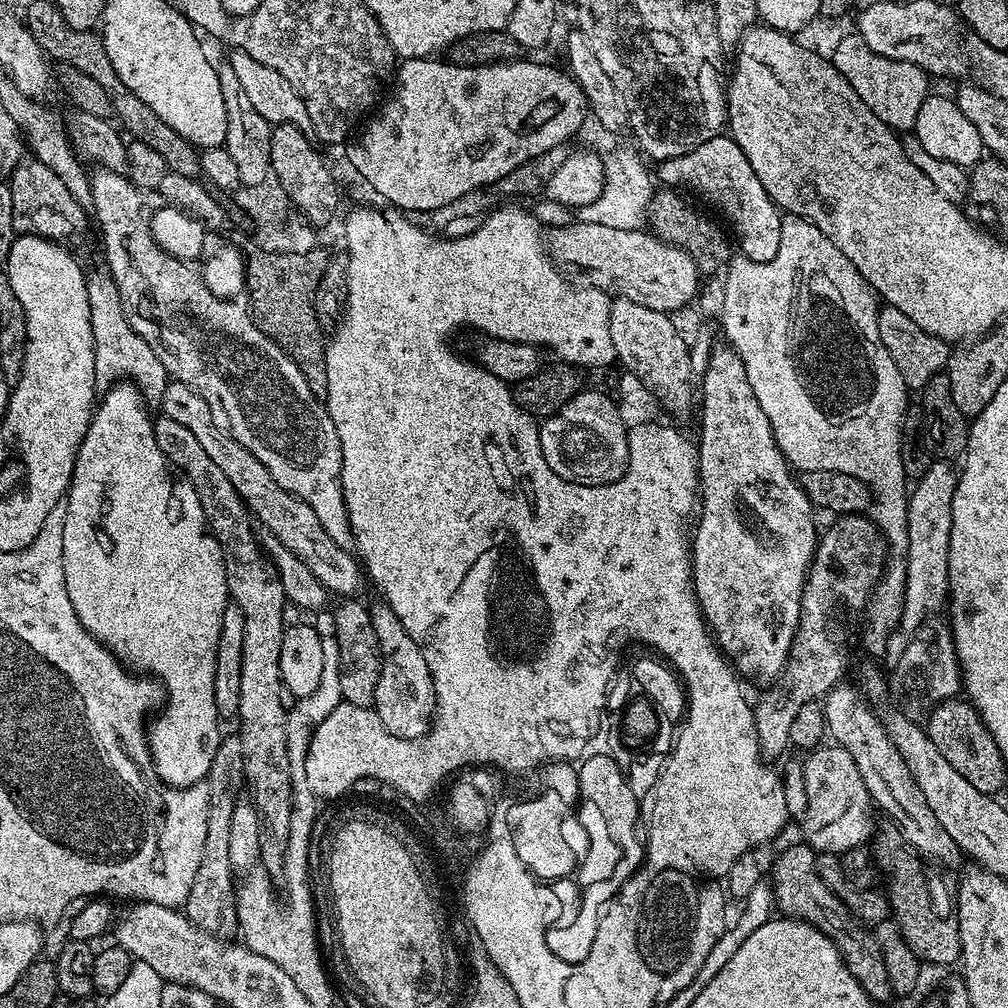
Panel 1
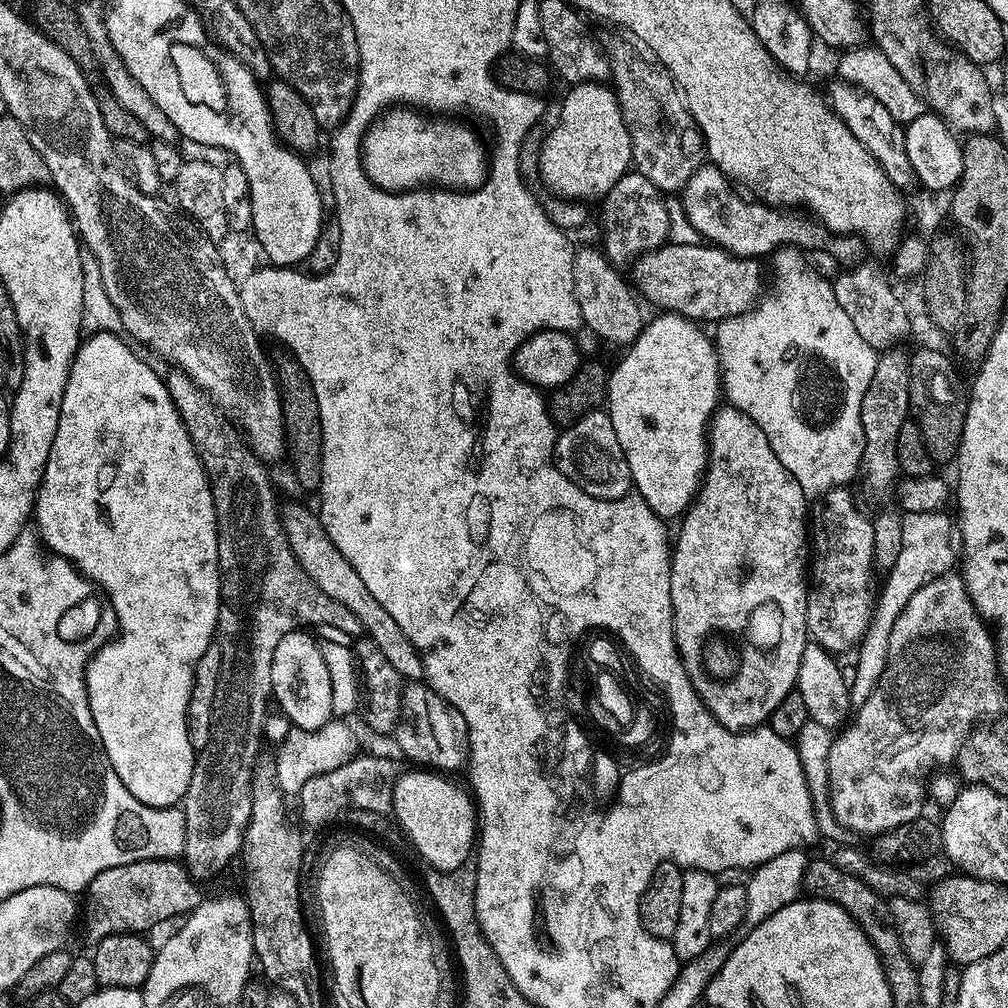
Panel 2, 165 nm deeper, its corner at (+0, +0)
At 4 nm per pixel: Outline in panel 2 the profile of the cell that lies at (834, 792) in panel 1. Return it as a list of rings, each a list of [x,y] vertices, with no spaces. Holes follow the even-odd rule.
[[[949,574],[947,576],[939,576],[934,582],[922,586],[922,590],[918,590],[918,594],[914,594],[914,598],[910,598],[910,602],[906,602],[906,610],[902,610],[902,614],[898,614],[898,622],[894,622],[894,630],[890,630],[890,650],[886,658],[886,666],[882,670],[882,678],[878,678],[870,698],[866,698],[855,709],[850,723],[839,733],[841,736],[837,735],[833,739],[830,746],[828,797],[834,810],[834,818],[838,818],[841,826],[848,829],[848,831],[855,832],[861,837],[865,836],[865,838],[871,838],[881,832],[889,832],[892,828],[897,828],[903,824],[911,824],[913,820],[921,819],[923,812],[920,811],[924,808],[924,800],[926,804],[926,776],[924,780],[924,768],[940,767],[936,769],[947,769],[944,767],[947,764],[949,767],[955,761],[962,742],[968,736],[968,733],[976,727],[977,723],[985,718],[999,717],[1005,711],[1003,687],[1005,688],[1005,685],[1000,679],[996,663],[996,642],[993,633],[990,631],[986,621],[981,618],[980,611],[974,606],[974,602],[964,585],[963,575]]]

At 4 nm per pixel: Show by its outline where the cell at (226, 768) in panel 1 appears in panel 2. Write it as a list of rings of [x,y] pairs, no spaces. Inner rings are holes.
[[[172,370],[167,373],[166,383],[168,386],[168,393],[170,394],[170,398],[172,399],[172,404],[178,410],[178,414],[182,418],[182,422],[186,426],[186,430],[190,434],[190,438],[192,439],[192,445],[194,446],[194,450],[200,456],[200,461],[202,462],[202,466],[204,467],[204,473],[208,475],[208,479],[212,486],[212,497],[214,498],[214,510],[216,511],[216,533],[218,534],[218,566],[220,567],[220,609],[218,610],[218,618],[216,619],[216,631],[214,633],[215,643],[220,646],[220,653],[222,654],[222,666],[220,667],[220,677],[218,678],[218,690],[216,691],[216,701],[214,702],[214,710],[212,711],[212,725],[210,726],[210,738],[206,742],[206,746],[202,749],[199,749],[196,765],[194,766],[194,774],[190,774],[190,786],[186,790],[186,794],[184,795],[182,801],[182,811],[184,814],[184,821],[186,822],[186,838],[184,839],[184,851],[182,853],[182,863],[185,868],[188,870],[189,877],[193,881],[199,882],[199,880],[212,880],[216,875],[219,874],[220,871],[223,870],[224,867],[227,866],[228,863],[231,862],[232,859],[239,857],[241,855],[243,846],[244,846],[244,831],[246,830],[246,826],[250,822],[250,806],[252,805],[252,775],[254,774],[254,770],[256,769],[256,762],[258,757],[261,755],[260,752],[260,735],[264,732],[264,715],[268,712],[268,704],[270,708],[270,701],[273,699],[272,694],[272,679],[270,678],[270,666],[274,662],[274,649],[278,647],[278,642],[282,642],[282,638],[286,634],[290,634],[291,632],[295,632],[297,630],[303,629],[305,626],[312,626],[308,624],[325,624],[328,628],[333,628],[333,633],[339,634],[341,637],[349,638],[348,636],[352,636],[351,638],[356,638],[364,632],[364,627],[362,626],[362,622],[358,622],[358,618],[354,618],[354,614],[350,610],[346,610],[346,606],[342,606],[342,602],[338,602],[334,598],[330,598],[330,594],[322,594],[322,590],[318,590],[318,586],[308,577],[306,574],[306,570],[302,570],[302,566],[298,562],[298,558],[294,558],[294,554],[290,550],[290,546],[288,545],[288,539],[286,538],[286,534],[284,533],[284,526],[282,523],[282,512],[278,507],[276,508],[276,496],[272,493],[272,480],[268,477],[268,472],[266,469],[265,461],[261,460],[259,456],[256,455],[255,452],[252,451],[248,446],[247,440],[244,439],[239,428],[236,427],[235,424],[232,423],[231,420],[228,419],[227,416],[224,415],[223,412],[217,408],[216,403],[212,401],[210,397],[208,397],[208,393],[203,392],[198,385],[196,385],[186,373],[181,372],[179,370]]]

